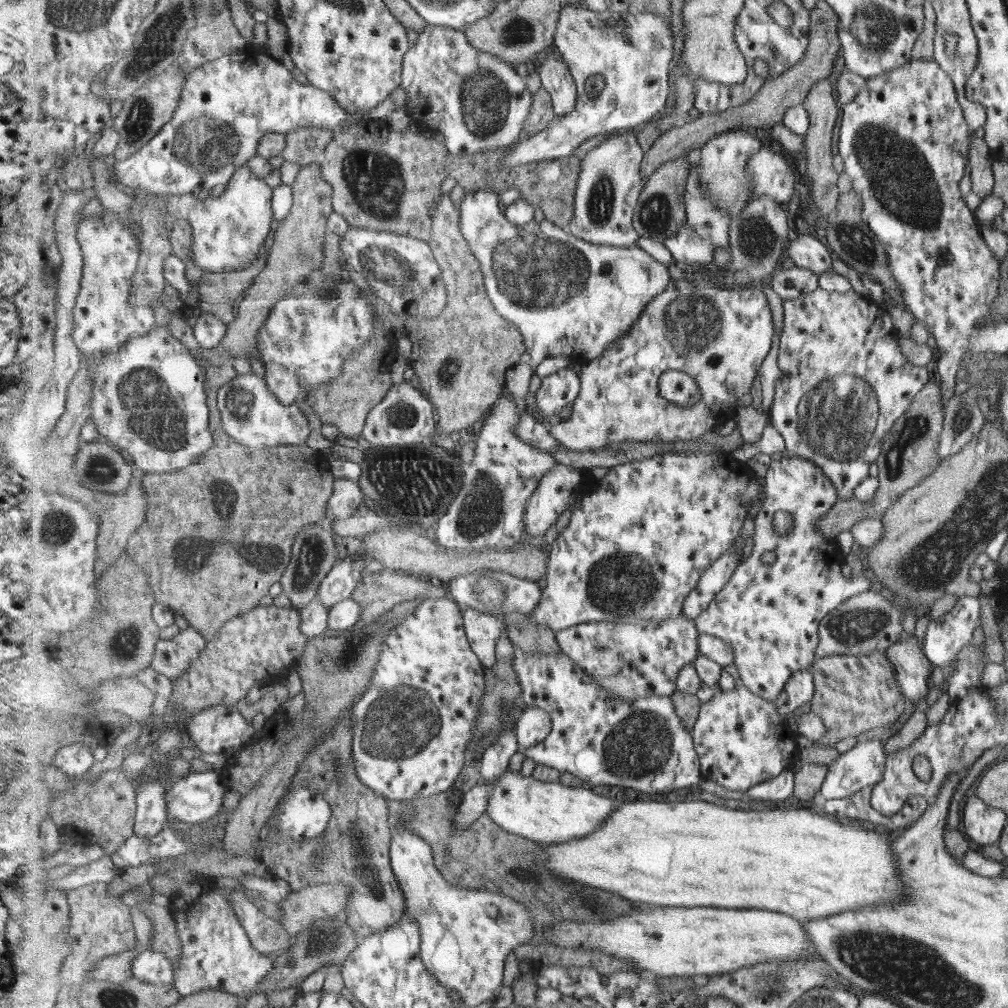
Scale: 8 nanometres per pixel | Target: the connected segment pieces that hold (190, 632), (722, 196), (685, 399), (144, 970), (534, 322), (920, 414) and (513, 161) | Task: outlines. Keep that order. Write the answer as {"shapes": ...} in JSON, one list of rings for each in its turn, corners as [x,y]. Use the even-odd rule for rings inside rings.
{"shapes":[[[[195,628],[179,630],[171,639],[161,639],[156,645],[152,669],[175,684],[177,677],[181,677],[181,673],[185,673],[192,666],[192,662],[203,654],[205,646],[205,638]]],[[[743,128],[728,130],[724,134],[709,140],[698,154],[700,155],[700,168],[702,169],[702,184],[705,191],[713,197],[713,201],[721,209],[729,209],[731,218],[741,215],[741,211],[753,201],[752,176],[748,174],[748,160],[753,158],[763,147],[761,142],[748,134]]],[[[667,370],[661,374],[659,390],[663,398],[683,407],[697,405],[697,401],[701,401],[700,387],[695,378],[678,370]]],[[[150,948],[145,949],[133,959],[131,968],[140,981],[163,984],[163,986],[175,989],[177,984],[175,968],[173,968],[173,961],[166,954]]],[[[487,189],[467,190],[459,204],[461,230],[481,264],[486,290],[496,310],[527,336],[525,351],[530,355],[533,373],[549,357],[583,356],[587,362],[601,357],[613,341],[633,329],[649,303],[669,288],[672,279],[667,265],[653,258],[639,244],[629,247],[600,246],[578,238],[547,218],[518,225],[501,212],[499,195]]],[[[931,380],[925,384],[920,393],[916,394],[907,412],[900,416],[892,426],[891,432],[884,438],[884,446],[875,462],[878,468],[876,476],[878,487],[873,494],[873,502],[865,504],[855,496],[849,500],[837,501],[835,507],[825,517],[821,517],[821,521],[817,521],[817,528],[821,530],[821,534],[834,539],[843,530],[851,530],[857,521],[865,517],[880,519],[884,516],[885,510],[894,504],[897,497],[933,472],[933,469],[940,464],[937,456],[937,441],[943,426],[943,414],[939,386],[937,382]]],[[[565,1],[554,36],[554,48],[563,56],[565,62],[567,62],[569,66],[569,70],[571,70],[571,74],[574,76],[578,96],[576,110],[565,117],[556,116],[546,130],[535,134],[535,136],[531,139],[525,140],[525,142],[519,142],[517,146],[511,150],[509,156],[507,156],[507,158],[503,158],[502,166],[504,168],[515,169],[521,165],[528,164],[529,162],[537,162],[537,160],[557,159],[573,155],[573,152],[575,152],[575,150],[577,150],[583,142],[587,142],[587,140],[589,140],[589,138],[593,138],[593,136],[606,135],[607,132],[611,134],[618,134],[620,132],[627,132],[630,130],[636,131],[649,123],[650,120],[653,120],[653,116],[657,116],[661,110],[668,110],[667,100],[669,100],[669,96],[671,96],[671,86],[673,86],[672,84],[669,84],[669,78],[671,78],[671,62],[673,62],[673,56],[675,56],[675,32],[673,32],[673,24],[671,24],[670,21],[667,22],[663,16],[653,14],[652,11],[643,11],[637,14],[633,14],[633,12],[629,11],[614,13],[611,10],[596,12],[585,8],[576,8],[575,5]],[[591,76],[602,76],[604,80],[604,87],[598,96],[589,96],[589,94],[587,94],[587,82],[589,82],[589,78],[591,78]]]]}

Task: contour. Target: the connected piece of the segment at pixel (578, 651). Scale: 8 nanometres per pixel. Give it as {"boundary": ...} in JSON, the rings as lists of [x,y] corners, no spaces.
{"boundary":[[[673,618],[664,622],[639,620],[636,624],[615,622],[585,622],[581,626],[556,632],[556,640],[564,654],[613,696],[641,699],[656,696],[671,696],[677,691],[677,679],[687,665],[692,664],[700,650],[700,633],[693,619]]]}

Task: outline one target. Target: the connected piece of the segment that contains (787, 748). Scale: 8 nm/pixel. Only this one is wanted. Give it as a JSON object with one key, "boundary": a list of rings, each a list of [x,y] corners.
{"boundary":[[[743,684],[731,691],[716,690],[709,701],[702,703],[698,722],[691,732],[705,781],[712,780],[730,790],[746,792],[799,761],[798,733],[783,720],[777,703],[753,693]]]}

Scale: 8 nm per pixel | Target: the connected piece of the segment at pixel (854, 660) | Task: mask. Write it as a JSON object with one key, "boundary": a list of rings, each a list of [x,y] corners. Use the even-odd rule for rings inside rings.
{"boundary":[[[877,650],[869,655],[834,655],[817,659],[812,666],[816,696],[811,710],[822,718],[826,730],[824,740],[812,745],[834,747],[849,735],[863,734],[868,729],[892,724],[903,712],[903,693],[897,686],[893,665],[888,661],[886,650]]]}

